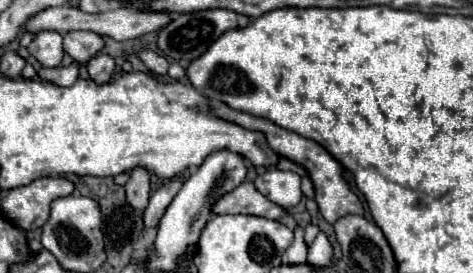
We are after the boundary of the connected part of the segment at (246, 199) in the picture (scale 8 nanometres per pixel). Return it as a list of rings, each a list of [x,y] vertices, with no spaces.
[[[245,182],[237,186],[235,190],[227,192],[221,196],[213,208],[213,214],[253,214],[253,216],[263,216],[269,220],[277,220],[285,210],[261,196],[257,188],[253,188],[251,182]]]

